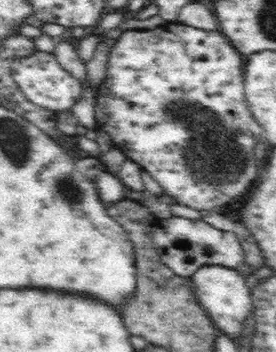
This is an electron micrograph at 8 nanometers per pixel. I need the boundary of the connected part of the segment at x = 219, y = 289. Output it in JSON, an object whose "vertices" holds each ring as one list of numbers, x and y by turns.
{"vertices":[[205,264,199,266,190,277,197,301,204,307,205,312,210,314,210,320,216,322,216,328,224,330,230,336,236,336,242,330,242,322,246,320,250,310,253,312,253,302,244,284,244,275,235,268]]}

